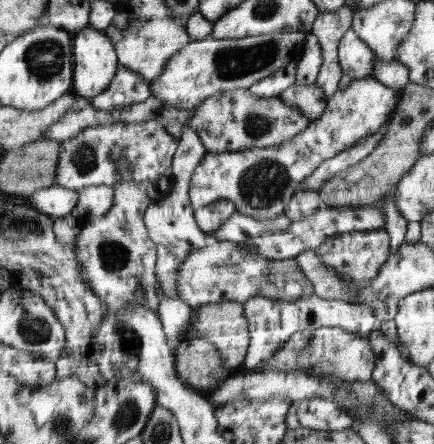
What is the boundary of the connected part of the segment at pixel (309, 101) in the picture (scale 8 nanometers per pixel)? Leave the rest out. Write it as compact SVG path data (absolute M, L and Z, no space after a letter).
M295 83L280 94L279 99L283 99L287 107L305 114L310 119L310 123L322 117L329 103L328 96L317 83L309 85Z

